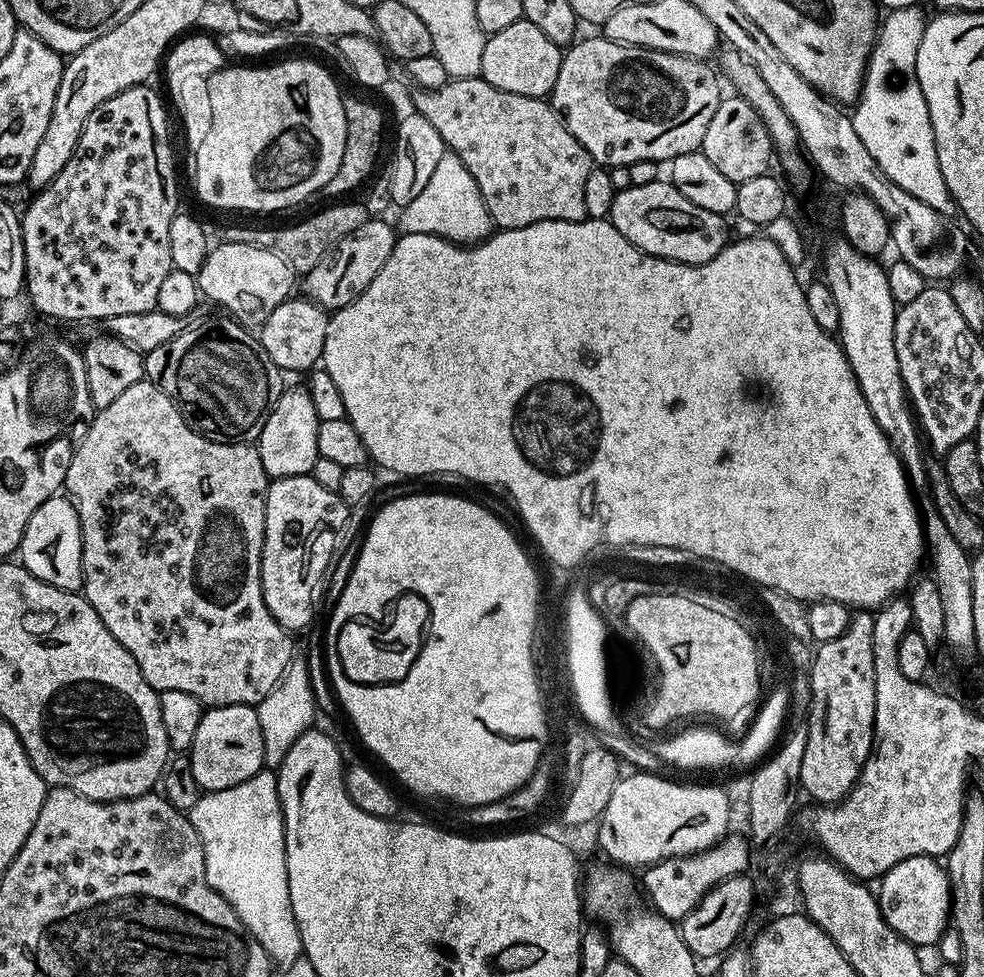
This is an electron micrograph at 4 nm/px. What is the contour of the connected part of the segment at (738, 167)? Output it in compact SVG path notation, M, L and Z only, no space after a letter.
M732 94L730 98L721 99L718 110L714 110L714 118L710 118L710 126L706 126L706 138L702 151L720 173L726 174L735 184L746 182L746 178L758 178L769 171L774 164L772 139L766 130L766 122L758 118L758 110L750 106L741 96Z

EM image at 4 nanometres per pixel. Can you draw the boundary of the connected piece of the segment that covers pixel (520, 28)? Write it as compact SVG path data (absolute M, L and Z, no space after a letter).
M522 19L485 39L479 77L510 94L544 98L551 93L554 82L558 82L561 55L561 45L550 42L534 22Z

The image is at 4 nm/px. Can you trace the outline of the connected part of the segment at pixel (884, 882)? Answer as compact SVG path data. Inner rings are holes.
M931 856L906 858L885 876L879 877L879 884L880 909L892 929L913 946L939 945L940 935L949 927L952 906L952 891L945 865Z

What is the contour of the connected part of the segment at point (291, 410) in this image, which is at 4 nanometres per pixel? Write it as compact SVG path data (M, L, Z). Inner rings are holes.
M285 387L280 393L274 410L270 410L270 418L266 418L266 426L262 426L262 434L258 441L262 466L270 478L286 478L287 476L309 475L318 454L318 414L314 410L311 391L304 388Z

